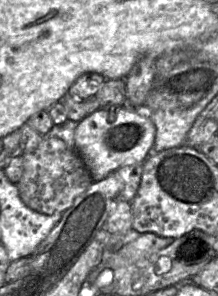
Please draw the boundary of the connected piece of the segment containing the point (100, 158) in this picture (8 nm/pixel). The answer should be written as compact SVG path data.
M132 107L99 109L78 122L74 149L83 160L93 182L98 182L122 166L142 164L152 153L155 125L148 113Z

